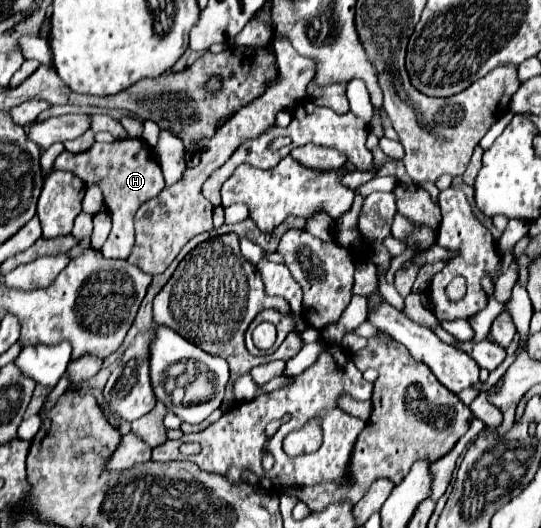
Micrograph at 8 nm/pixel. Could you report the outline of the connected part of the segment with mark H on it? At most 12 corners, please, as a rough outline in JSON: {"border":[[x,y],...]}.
{"border":[[149,144],[67,150],[51,170],[101,188],[113,222],[101,252],[129,258],[133,214],[165,186]]}

